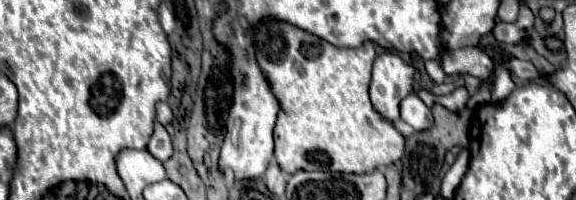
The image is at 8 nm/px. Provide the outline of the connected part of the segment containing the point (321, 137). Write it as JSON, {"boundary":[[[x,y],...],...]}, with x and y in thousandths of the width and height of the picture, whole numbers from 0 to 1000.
{"boundary":[[[460,100],[446,130],[443,220],[450,330],[464,360],[470,450],[488,520],[477,620],[477,790],[491,860],[512,870],[516,850],[575,850],[634,870],[648,860],[655,830],[686,820],[700,780],[703,690],[682,610],[648,540],[641,500],[644,330],[655,280],[648,210],[634,210],[623,240],[585,240],[505,120]]]}

